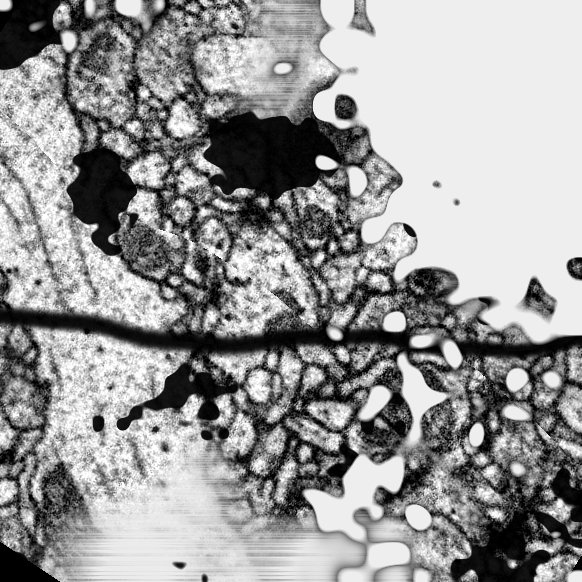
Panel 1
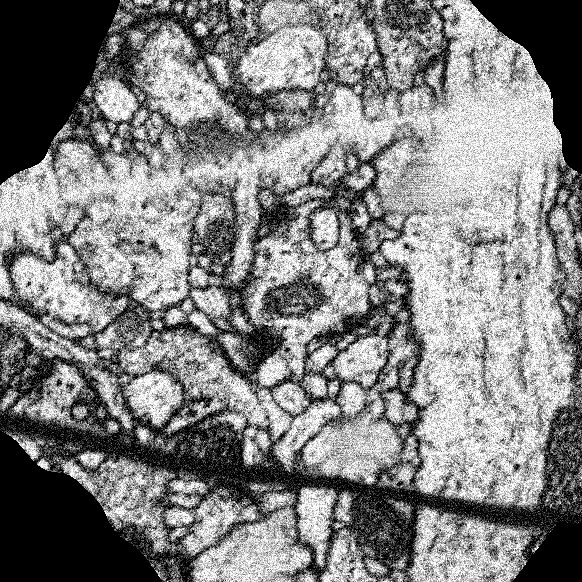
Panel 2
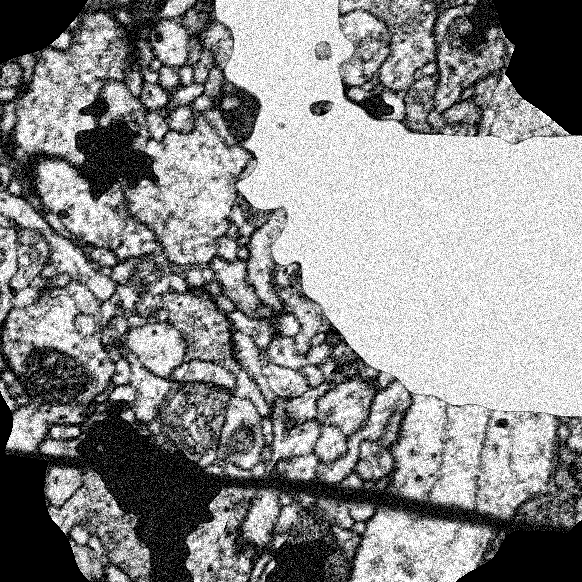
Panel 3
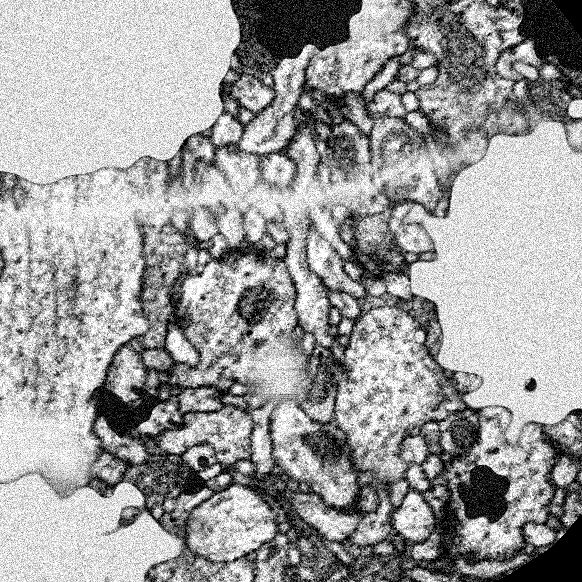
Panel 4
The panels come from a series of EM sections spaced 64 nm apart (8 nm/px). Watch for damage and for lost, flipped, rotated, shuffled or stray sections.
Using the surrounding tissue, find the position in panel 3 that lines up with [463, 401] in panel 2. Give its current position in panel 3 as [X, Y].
[436, 467]

